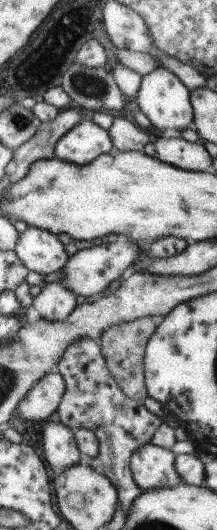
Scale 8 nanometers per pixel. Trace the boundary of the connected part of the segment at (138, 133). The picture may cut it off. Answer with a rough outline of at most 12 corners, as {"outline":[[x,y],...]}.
{"outline":[[131,115],[114,117],[113,150],[150,151],[155,138]]}

